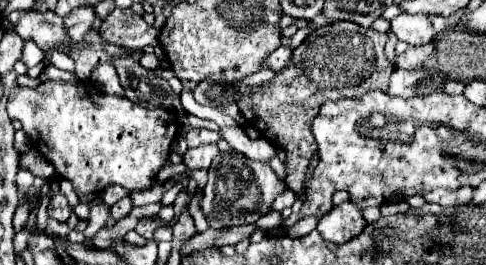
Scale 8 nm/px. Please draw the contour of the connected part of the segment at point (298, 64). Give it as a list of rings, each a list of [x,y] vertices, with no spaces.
[[[338,21],[328,27],[318,27],[300,47],[296,47],[286,69],[278,71],[262,93],[240,97],[238,107],[248,125],[258,127],[260,135],[286,153],[286,183],[300,195],[306,183],[306,173],[316,155],[316,141],[310,133],[310,123],[316,117],[322,101],[342,97],[362,97],[366,91],[386,91],[394,67],[384,55],[386,33],[364,29],[352,21]]]

